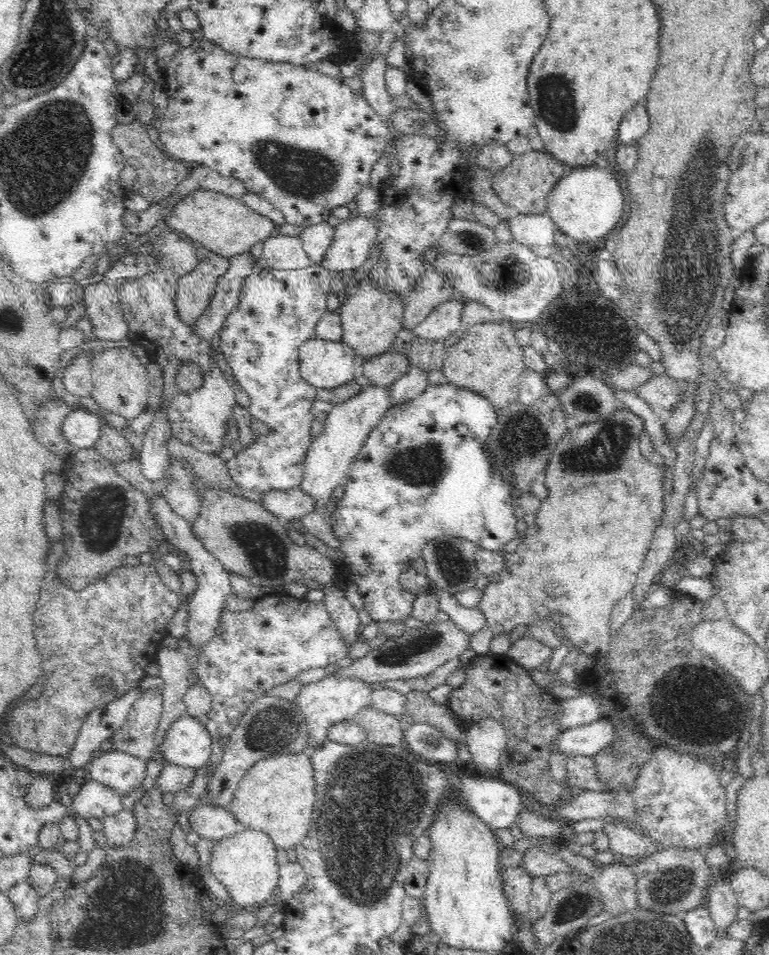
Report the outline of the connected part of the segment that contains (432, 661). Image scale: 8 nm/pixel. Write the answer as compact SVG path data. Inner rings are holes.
M445 620L427 622L426 626L419 628L406 627L400 638L388 638L374 653L351 662L346 668L342 668L336 675L360 679L366 683L382 683L388 680L400 680L428 676L444 662L459 657L470 648L474 642L472 634L460 630L452 621Z

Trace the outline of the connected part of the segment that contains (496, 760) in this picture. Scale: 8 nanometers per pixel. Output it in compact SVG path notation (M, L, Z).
M488 717L483 718L476 724L466 726L464 729L465 740L468 744L468 750L472 754L473 762L476 764L478 770L482 774L497 774L499 768L501 767L501 762L503 759L508 757L508 735L504 725L500 721Z

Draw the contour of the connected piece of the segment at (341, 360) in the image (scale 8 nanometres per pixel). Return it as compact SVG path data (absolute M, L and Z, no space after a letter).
M314 338L299 348L301 376L317 390L332 390L354 380L358 357L344 341Z

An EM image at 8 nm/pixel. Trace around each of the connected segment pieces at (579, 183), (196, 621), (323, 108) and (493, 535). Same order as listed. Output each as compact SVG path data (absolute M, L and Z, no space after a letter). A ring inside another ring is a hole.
M580 166L567 169L563 177L554 185L548 193L547 210L551 219L556 223L557 229L568 234L570 238L578 242L590 242L590 240L604 240L607 234L616 230L616 222L620 220L624 210L624 184L620 184L614 176L610 176L607 169L594 166Z
M164 496L155 497L150 500L150 504L150 512L156 518L158 525L162 527L170 547L173 551L188 558L190 570L198 579L198 586L188 599L187 610L189 611L189 617L185 634L189 639L190 645L196 649L196 656L200 657L203 646L216 636L215 630L219 625L220 613L226 610L224 601L232 593L232 587L230 586L231 574L224 570L220 561L197 539L193 532L193 525L178 516L170 508Z
M204 38L202 41L194 40L188 47L181 47L167 64L163 77L165 78L163 85L167 94L167 108L158 130L159 138L166 148L165 154L187 165L201 165L219 172L222 176L238 179L248 191L255 192L272 203L274 208L284 215L285 222L288 224L311 227L326 223L334 208L345 206L346 203L356 199L358 193L370 183L370 174L378 160L382 158L381 154L388 144L389 130L365 98L344 85L338 76L330 77L313 68L243 57L236 53L229 53L221 46Z
M449 383L440 384L440 386L429 384L428 388L426 388L420 396L414 398L414 400L391 406L388 412L384 413L382 418L380 418L378 426L372 430L371 434L368 434L368 439L364 446L362 446L360 452L356 455L354 462L350 464L348 474L343 484L345 493L342 500L339 500L334 513L325 513L325 515L334 535L341 543L340 551L346 556L343 563L337 563L337 580L341 584L357 584L358 591L364 600L364 608L374 621L390 621L391 623L400 625L406 618L411 616L413 600L416 594L407 592L407 590L401 588L399 576L408 570L411 563L414 562L414 558L421 556L424 545L430 542L430 540L435 540L436 538L440 538L440 536L454 536L456 538L469 540L476 544L478 548L500 552L505 544L508 544L510 540L514 540L514 538L519 536L522 527L521 522L514 516L515 504L512 497L512 485L510 485L506 479L498 480L500 477L496 474L495 470L492 469L492 462L490 462L488 451L486 451L488 438L492 433L492 428L496 426L497 423L498 413L488 398L484 398L484 396L470 390L457 388Z

